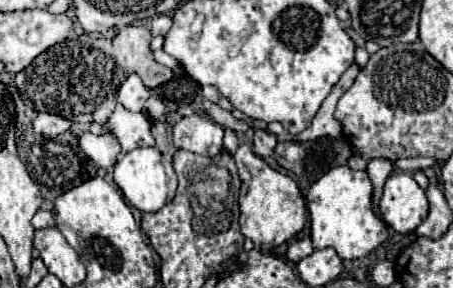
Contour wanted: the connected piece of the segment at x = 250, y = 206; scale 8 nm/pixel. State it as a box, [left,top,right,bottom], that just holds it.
[233,143,307,251]

